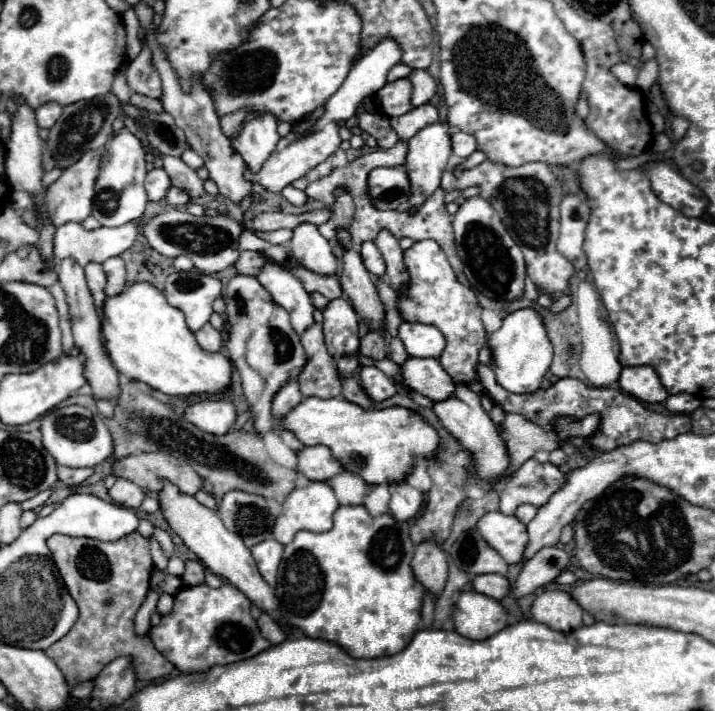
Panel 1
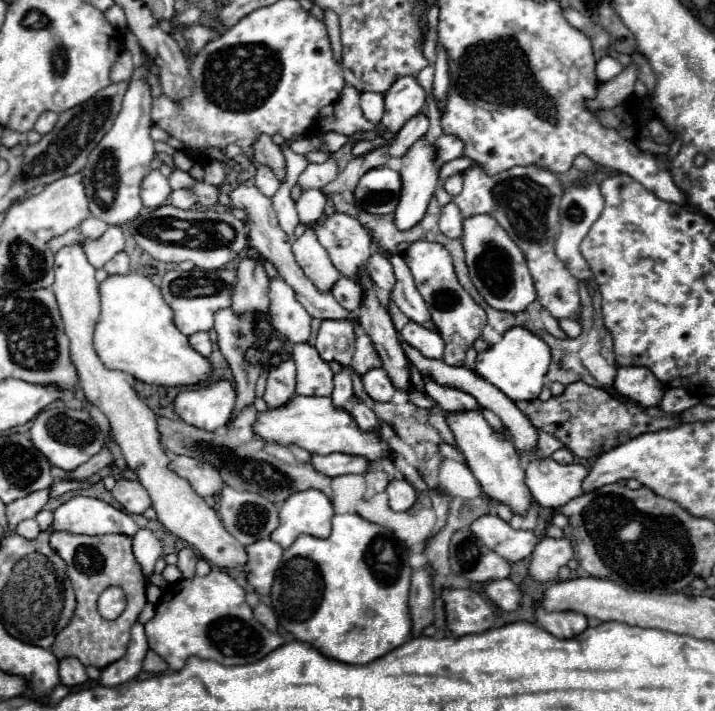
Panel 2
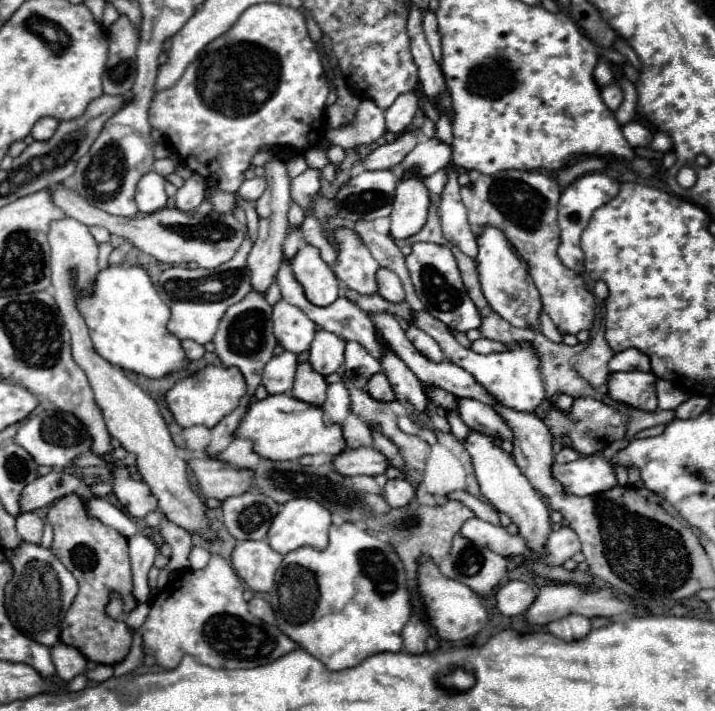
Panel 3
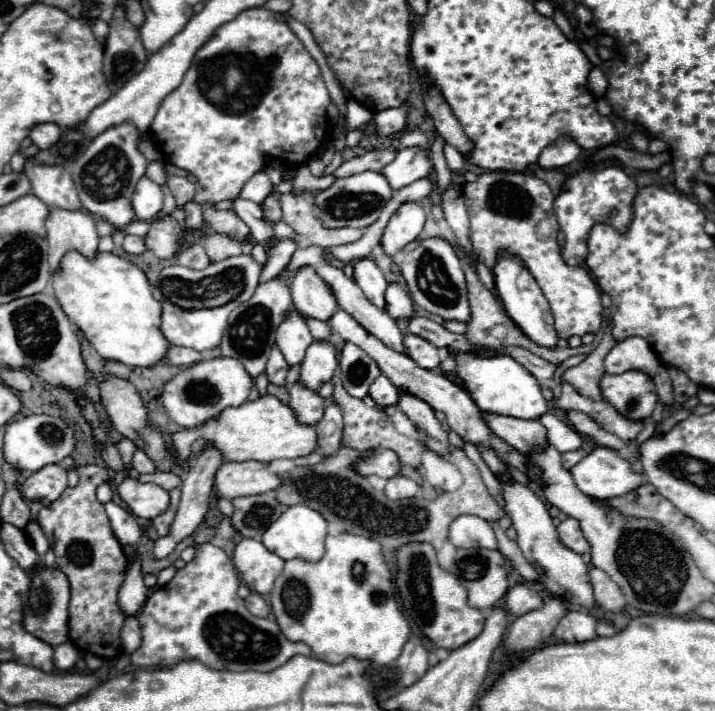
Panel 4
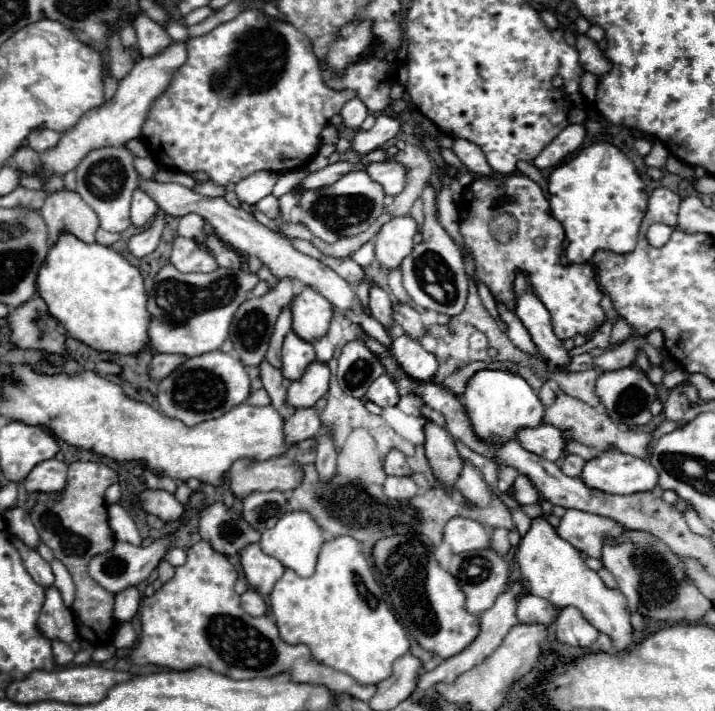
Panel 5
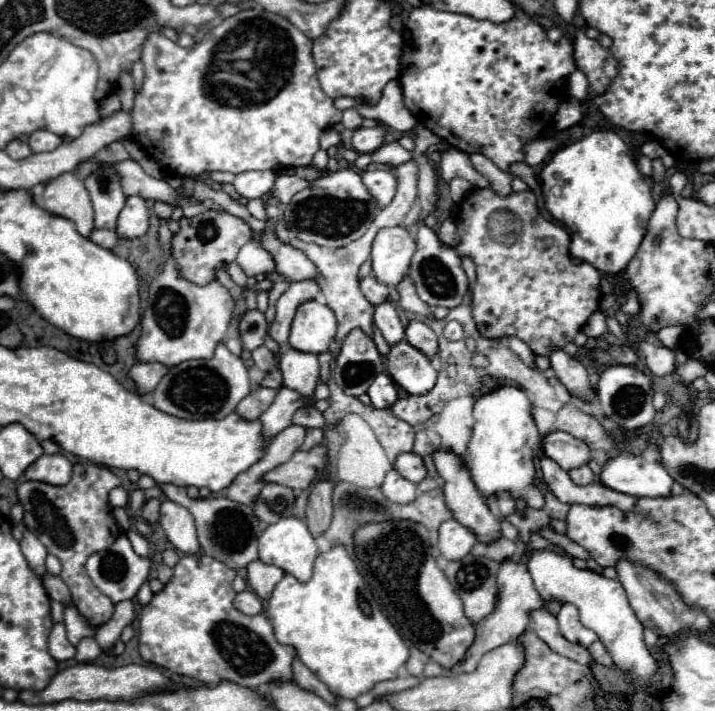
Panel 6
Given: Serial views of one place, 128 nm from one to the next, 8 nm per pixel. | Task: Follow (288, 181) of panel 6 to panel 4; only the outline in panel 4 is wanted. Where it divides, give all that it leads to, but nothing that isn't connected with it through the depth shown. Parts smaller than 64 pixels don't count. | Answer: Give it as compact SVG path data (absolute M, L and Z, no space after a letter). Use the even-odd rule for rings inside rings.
M376 148L376 150L366 152L364 156L358 156L358 158L352 158L348 162L342 162L342 166L334 170L334 176L336 178L344 178L344 176L366 172L366 170L380 172L394 158L396 158L396 150L394 148Z

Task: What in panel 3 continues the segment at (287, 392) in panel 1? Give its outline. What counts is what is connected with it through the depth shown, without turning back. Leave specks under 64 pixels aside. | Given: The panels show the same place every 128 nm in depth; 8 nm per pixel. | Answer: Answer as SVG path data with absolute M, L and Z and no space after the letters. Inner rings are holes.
M282 352L280 356L272 356L272 360L264 366L264 376L262 376L262 384L266 386L270 396L292 390L296 364L298 358L292 352Z

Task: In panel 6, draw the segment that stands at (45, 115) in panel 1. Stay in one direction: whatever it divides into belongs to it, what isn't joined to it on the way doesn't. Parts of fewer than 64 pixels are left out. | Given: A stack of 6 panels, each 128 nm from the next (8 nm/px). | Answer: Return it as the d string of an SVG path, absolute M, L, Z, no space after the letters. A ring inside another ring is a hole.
M38 130L38 132L32 132L30 134L30 148L32 152L48 152L48 150L54 150L58 144L62 142L62 138L50 130Z

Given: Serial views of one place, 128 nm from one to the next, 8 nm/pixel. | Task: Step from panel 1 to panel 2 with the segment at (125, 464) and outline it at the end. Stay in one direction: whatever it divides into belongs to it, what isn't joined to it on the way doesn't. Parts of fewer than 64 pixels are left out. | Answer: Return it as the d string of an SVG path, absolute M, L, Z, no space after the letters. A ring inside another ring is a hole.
M172 456L168 468L172 468L172 472L188 480L200 496L214 496L224 486L220 474L210 464L198 462L190 456Z

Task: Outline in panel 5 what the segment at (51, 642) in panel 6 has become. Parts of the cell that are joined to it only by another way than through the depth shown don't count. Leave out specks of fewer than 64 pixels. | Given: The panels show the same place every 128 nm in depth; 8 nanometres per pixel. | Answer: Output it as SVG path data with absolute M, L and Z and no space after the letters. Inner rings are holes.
M58 640L52 642L52 654L54 654L54 660L58 666L66 666L74 658L74 652L70 650L70 646L64 642L58 642Z

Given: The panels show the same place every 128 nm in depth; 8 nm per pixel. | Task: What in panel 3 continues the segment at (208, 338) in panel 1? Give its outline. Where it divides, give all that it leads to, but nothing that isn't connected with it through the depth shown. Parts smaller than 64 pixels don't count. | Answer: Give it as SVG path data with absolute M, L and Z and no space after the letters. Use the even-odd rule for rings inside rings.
M184 340L182 342L182 346L184 346L184 350L186 350L186 356L190 358L190 360L200 360L202 356L204 356L204 346L202 344L196 344L194 340Z

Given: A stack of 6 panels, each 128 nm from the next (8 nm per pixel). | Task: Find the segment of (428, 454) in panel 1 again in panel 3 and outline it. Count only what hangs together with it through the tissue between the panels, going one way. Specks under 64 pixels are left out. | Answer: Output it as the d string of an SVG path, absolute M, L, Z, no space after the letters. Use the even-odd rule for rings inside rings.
M276 394L250 404L236 436L254 442L254 450L268 460L298 460L304 454L336 456L346 450L342 424L324 424L322 408L296 400L290 394Z

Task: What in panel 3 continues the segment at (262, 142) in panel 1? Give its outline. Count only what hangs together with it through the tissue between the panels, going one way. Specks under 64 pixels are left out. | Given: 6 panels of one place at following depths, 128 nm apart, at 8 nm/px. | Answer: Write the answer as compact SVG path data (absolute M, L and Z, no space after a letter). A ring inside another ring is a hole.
M272 158L264 166L264 178L268 182L266 192L256 200L256 212L260 216L260 228L258 228L258 240L254 242L250 254L248 254L248 268L250 268L250 284L254 292L266 294L268 286L274 282L280 260L282 260L282 242L288 230L288 206L290 206L290 176L286 162L280 158Z

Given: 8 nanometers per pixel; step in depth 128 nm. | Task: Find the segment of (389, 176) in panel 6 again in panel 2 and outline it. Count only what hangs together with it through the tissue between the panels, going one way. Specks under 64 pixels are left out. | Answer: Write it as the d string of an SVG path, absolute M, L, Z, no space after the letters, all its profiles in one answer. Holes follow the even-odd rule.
M440 136L436 140L436 150L438 150L438 156L436 156L436 162L442 166L446 164L448 160L454 160L454 158L460 158L464 156L464 142L458 138L458 136Z

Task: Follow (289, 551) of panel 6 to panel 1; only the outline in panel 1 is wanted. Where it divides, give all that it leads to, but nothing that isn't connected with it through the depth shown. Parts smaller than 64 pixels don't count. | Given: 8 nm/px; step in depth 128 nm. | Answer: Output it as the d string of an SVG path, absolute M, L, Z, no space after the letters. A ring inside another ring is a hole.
M310 482L308 486L304 488L294 488L286 500L284 500L284 506L282 506L282 512L278 514L276 518L276 524L274 524L274 538L280 542L280 544L290 544L294 534L298 530L310 530L310 532L328 532L332 528L332 516L336 512L336 508L340 506L332 486L328 482Z

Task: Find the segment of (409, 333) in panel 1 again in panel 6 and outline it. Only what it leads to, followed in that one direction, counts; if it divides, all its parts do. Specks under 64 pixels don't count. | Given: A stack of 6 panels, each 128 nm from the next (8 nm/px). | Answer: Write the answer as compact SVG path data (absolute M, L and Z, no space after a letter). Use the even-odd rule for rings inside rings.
M400 340L390 348L388 372L408 394L426 394L436 384L436 368L430 358L406 340Z

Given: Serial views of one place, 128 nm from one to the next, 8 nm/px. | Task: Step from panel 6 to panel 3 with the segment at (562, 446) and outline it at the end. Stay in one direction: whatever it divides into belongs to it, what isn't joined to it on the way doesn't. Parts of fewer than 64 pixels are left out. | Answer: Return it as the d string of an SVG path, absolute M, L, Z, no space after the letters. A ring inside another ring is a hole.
M458 398L456 412L468 424L468 428L480 430L492 438L500 436L504 440L512 440L510 428L504 424L502 416L498 416L494 412L494 408L490 408L488 404L482 404L482 402L472 400L472 398Z

